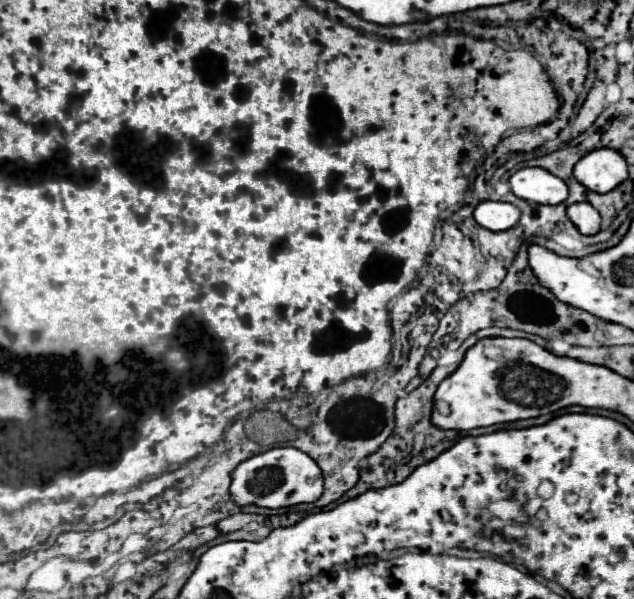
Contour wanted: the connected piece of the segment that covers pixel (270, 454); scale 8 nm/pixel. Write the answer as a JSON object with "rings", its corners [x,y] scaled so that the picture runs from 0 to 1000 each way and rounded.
{"rings":[[[459,745],[427,748],[386,768],[371,781],[364,805],[364,828],[377,845],[405,841],[415,848],[446,848],[478,838],[497,838],[506,825],[509,825],[506,781],[487,758]]]}

